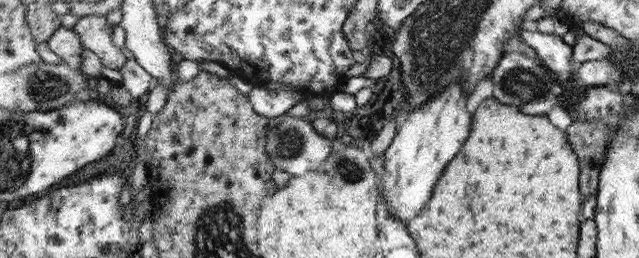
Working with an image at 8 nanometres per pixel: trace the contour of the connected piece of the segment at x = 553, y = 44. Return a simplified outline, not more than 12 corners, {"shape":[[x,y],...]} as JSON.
{"shape":[[533,28],[519,33],[559,78],[572,74],[572,45]]}

